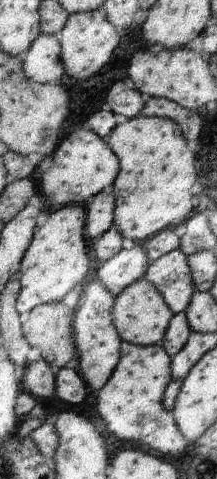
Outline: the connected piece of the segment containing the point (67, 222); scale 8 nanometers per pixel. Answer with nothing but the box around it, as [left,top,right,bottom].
[17,206,91,314]

